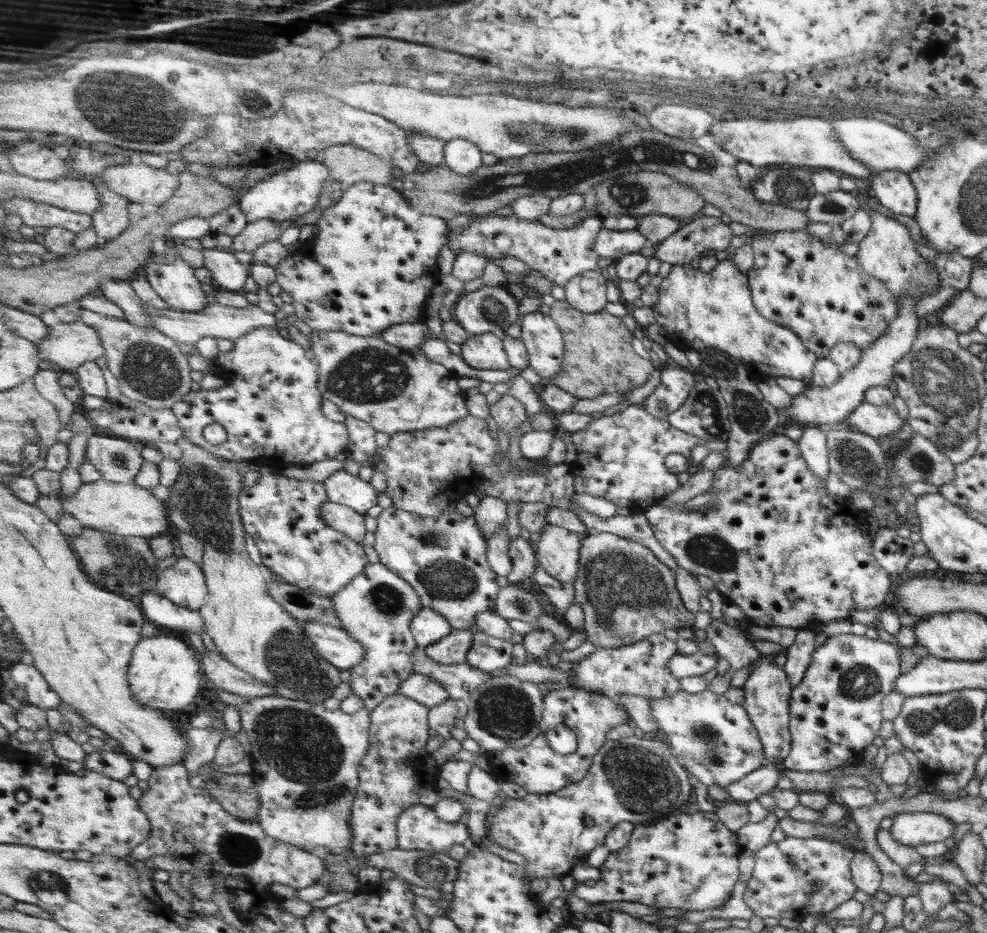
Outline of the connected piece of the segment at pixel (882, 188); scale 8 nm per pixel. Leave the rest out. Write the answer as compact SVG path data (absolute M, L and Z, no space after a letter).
M899 170L882 171L871 178L869 192L894 214L915 216L918 194L910 176Z

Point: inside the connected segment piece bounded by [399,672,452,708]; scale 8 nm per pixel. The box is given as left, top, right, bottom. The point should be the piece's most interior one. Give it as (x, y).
(429, 691)

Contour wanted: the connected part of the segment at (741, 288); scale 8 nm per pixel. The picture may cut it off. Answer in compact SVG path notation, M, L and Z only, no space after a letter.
M730 260L718 261L710 272L692 264L674 265L659 287L659 302L653 307L655 318L666 330L669 340L686 350L704 350L708 346L739 360L756 381L767 377L788 377L811 385L817 356L808 350L796 334L758 313L751 298L750 280Z

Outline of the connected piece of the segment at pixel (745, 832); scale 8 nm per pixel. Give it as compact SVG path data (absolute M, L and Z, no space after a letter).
M770 811L759 823L748 822L736 831L739 846L743 847L744 856L756 855L765 845L771 842L770 834L778 826L778 817Z

